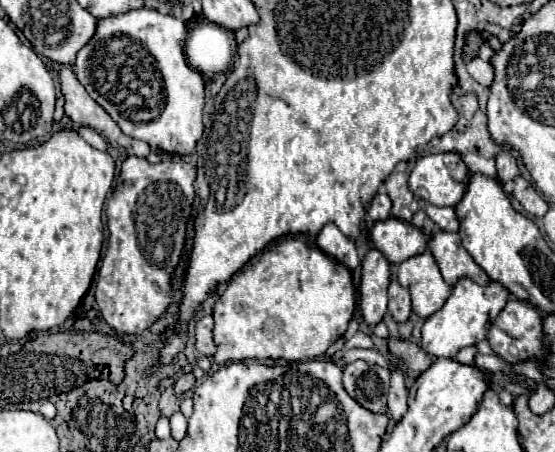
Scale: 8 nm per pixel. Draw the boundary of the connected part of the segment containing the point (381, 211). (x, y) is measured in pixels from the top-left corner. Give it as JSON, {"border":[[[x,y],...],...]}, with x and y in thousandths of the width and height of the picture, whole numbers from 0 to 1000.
{"border":[[[694,420],[679,425],[661,473],[672,482],[672,487],[697,487],[705,478],[705,438]]]}

